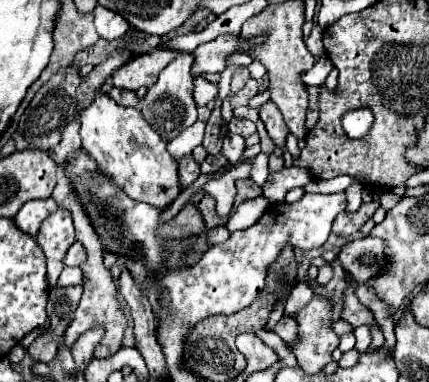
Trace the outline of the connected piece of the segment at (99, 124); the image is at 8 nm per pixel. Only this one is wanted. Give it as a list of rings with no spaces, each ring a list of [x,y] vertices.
[[[98,86],[92,102],[80,108],[78,118],[82,146],[90,156],[96,158],[100,170],[112,176],[116,184],[124,186],[128,196],[154,206],[168,206],[178,196],[178,164],[166,152],[166,142],[162,142],[162,138],[136,108],[116,104],[114,98],[102,92],[102,86]]]

